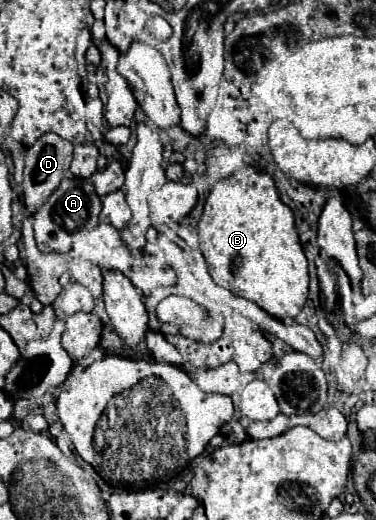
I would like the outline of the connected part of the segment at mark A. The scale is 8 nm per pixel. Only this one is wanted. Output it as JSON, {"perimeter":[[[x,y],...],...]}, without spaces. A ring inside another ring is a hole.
{"perimeter":[[[69,176],[45,202],[45,206],[33,216],[33,232],[37,248],[41,252],[67,254],[73,248],[75,234],[83,228],[93,230],[99,224],[99,214],[101,214],[101,198],[95,194],[91,182]]]}

